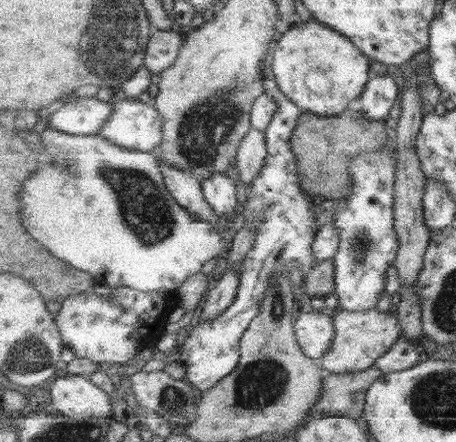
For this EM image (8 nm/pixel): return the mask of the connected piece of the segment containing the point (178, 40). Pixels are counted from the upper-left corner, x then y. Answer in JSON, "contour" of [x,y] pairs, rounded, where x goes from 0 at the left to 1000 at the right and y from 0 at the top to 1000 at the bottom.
{"contour":[[[338,63],[333,90],[327,93],[327,104],[316,127],[316,147],[333,165],[355,165],[373,149],[379,149],[401,97],[397,72]]]}

